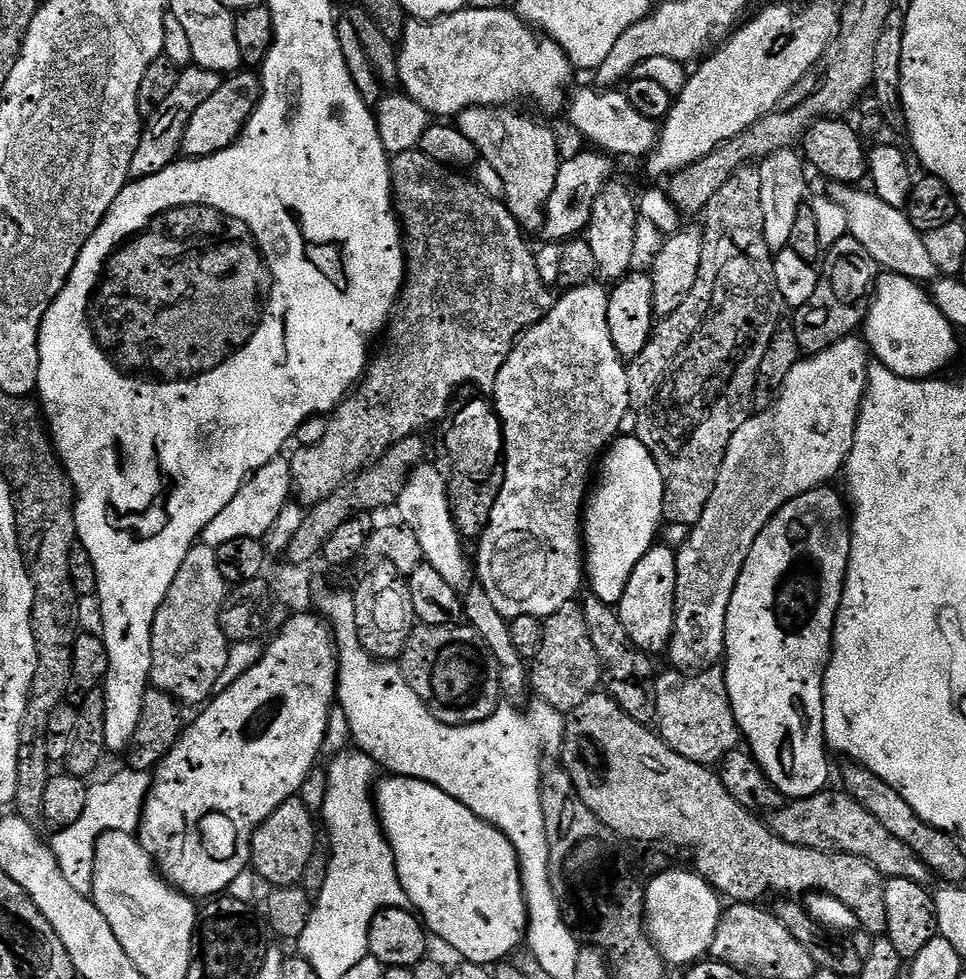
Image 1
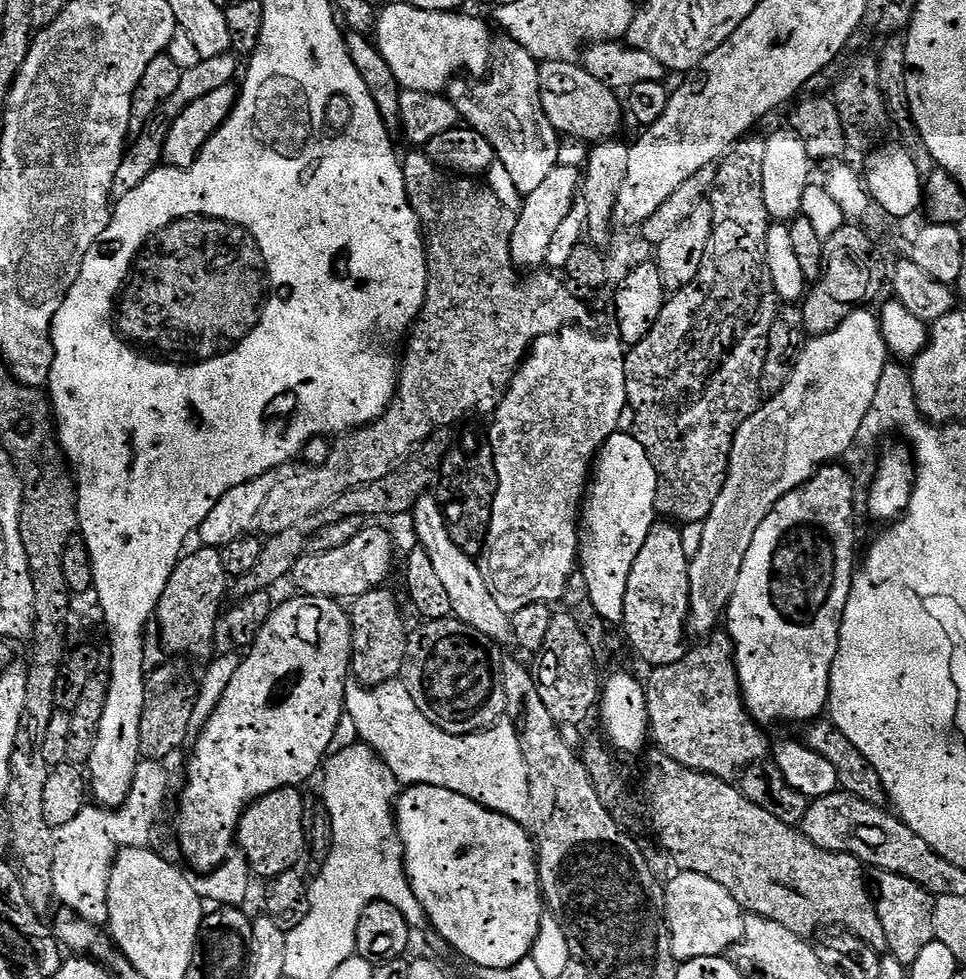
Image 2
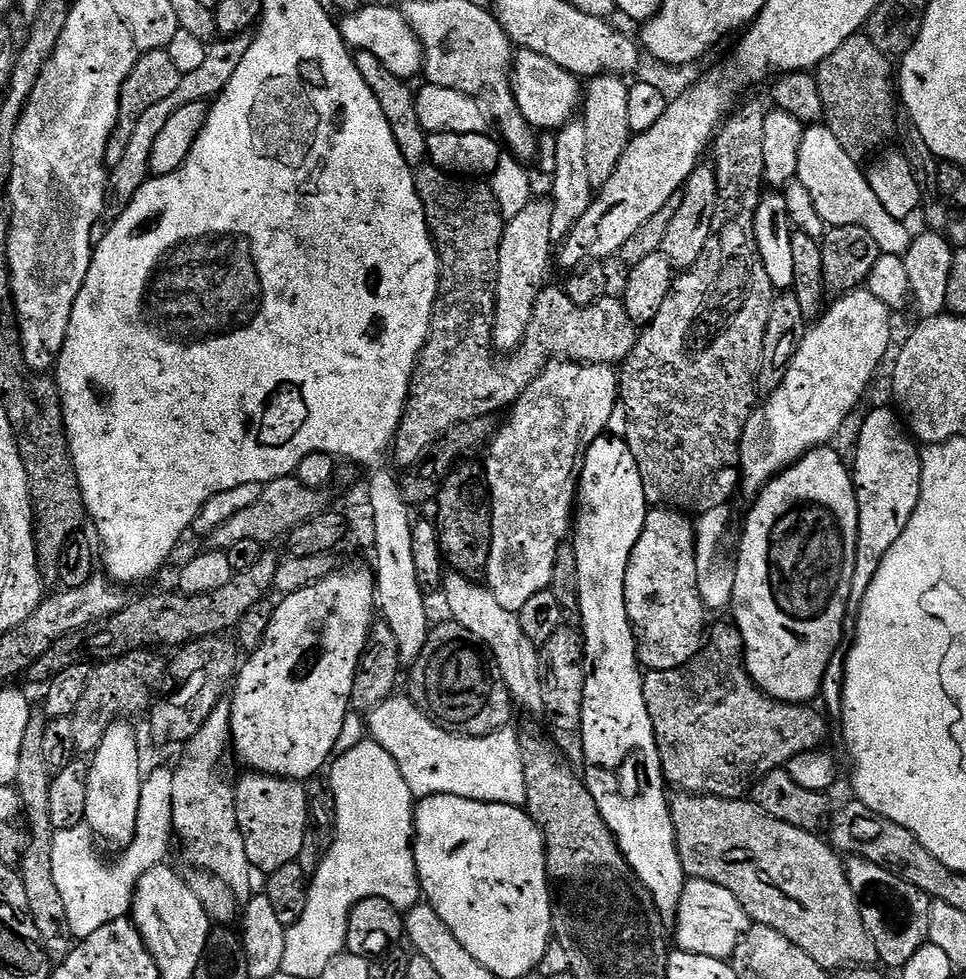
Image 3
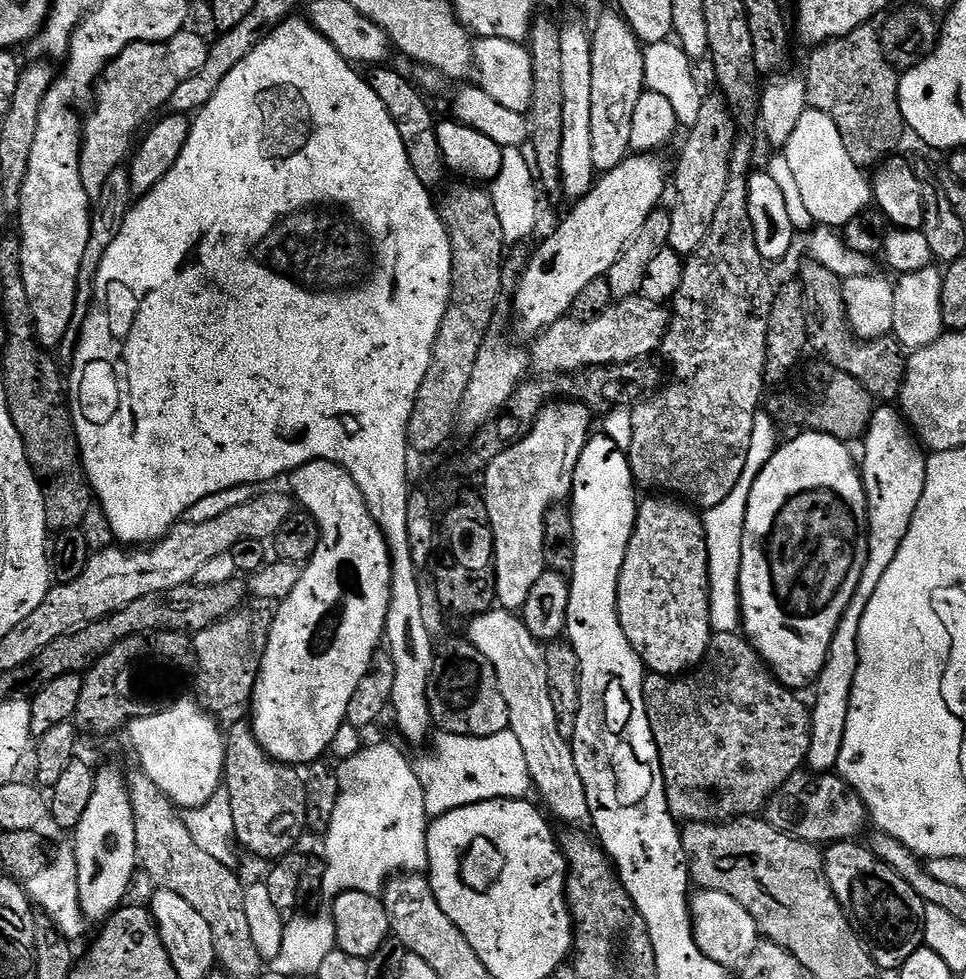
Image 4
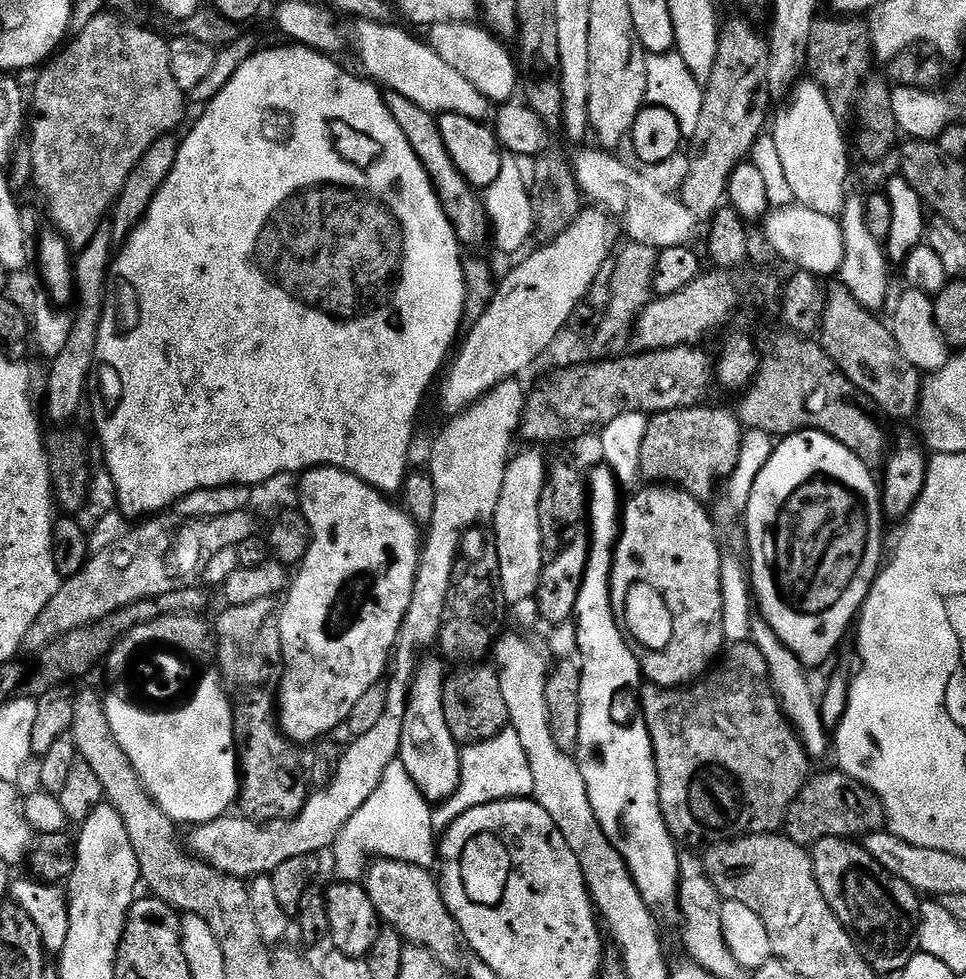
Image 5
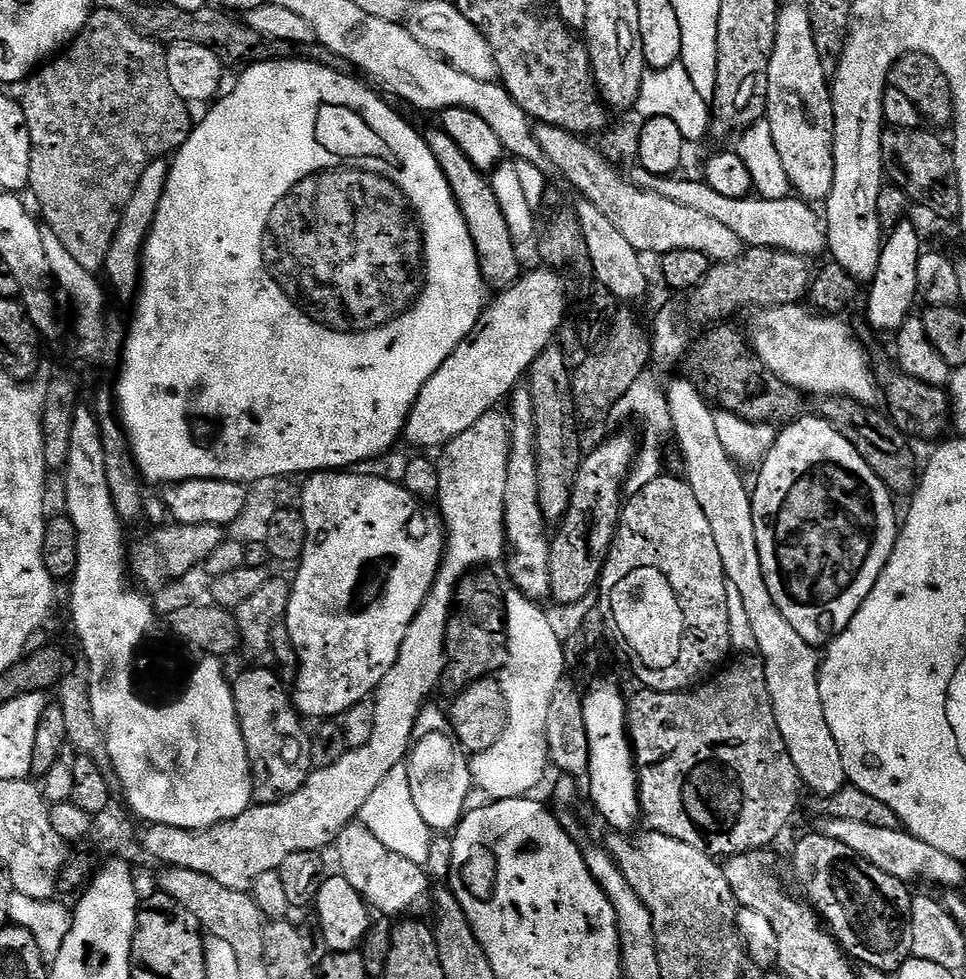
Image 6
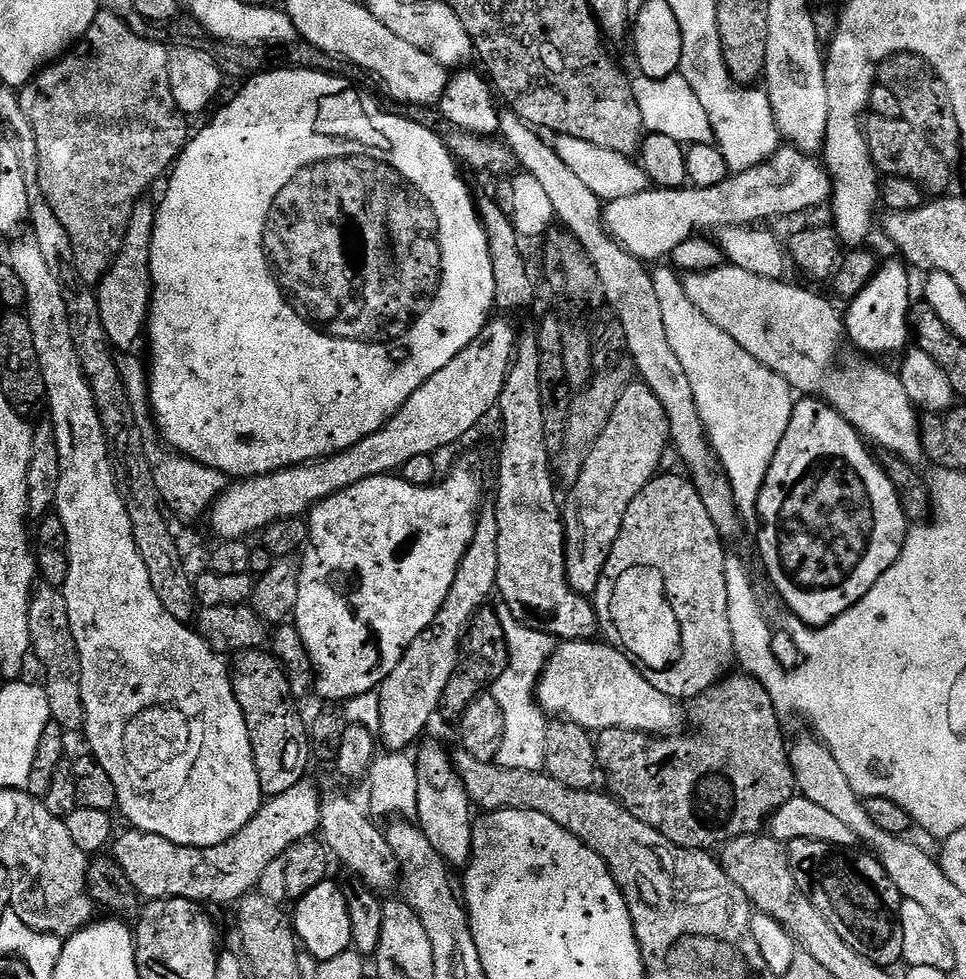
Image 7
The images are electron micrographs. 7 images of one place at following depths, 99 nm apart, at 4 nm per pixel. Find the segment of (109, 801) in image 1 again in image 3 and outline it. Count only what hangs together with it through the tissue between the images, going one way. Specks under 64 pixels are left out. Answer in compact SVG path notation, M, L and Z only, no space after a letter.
M156 768L152 773L143 777L140 786L140 801L138 802L138 814L136 815L136 833L132 835L132 841L123 849L124 852L117 862L116 868L104 868L104 860L96 849L97 837L92 835L92 829L87 823L79 824L73 828L61 828L52 833L52 853L50 854L50 866L54 874L54 886L58 886L58 895L62 898L62 906L66 906L66 928L77 941L90 938L94 930L102 930L115 920L123 920L129 915L132 907L132 895L136 892L138 882L146 870L165 863L168 856L168 843L174 840L171 822L171 802L173 799L173 769Z

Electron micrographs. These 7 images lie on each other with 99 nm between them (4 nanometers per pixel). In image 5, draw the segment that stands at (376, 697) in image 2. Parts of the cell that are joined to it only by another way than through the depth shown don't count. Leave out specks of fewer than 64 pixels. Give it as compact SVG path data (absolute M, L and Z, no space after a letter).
M511 726L494 738L482 740L478 744L468 744L460 750L460 781L450 798L440 801L432 809L432 827L447 830L459 816L483 804L495 800L518 800L532 796L534 778L530 774L530 762L522 742Z

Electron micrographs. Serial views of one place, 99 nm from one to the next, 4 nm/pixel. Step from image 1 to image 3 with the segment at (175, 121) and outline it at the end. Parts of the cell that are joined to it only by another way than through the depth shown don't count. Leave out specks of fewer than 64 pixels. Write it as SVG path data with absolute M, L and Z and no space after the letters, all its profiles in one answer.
M248 34L220 38L209 43L206 58L190 74L181 76L178 90L174 90L174 94L170 94L170 98L165 98L163 102L150 106L150 110L146 110L146 114L142 114L142 118L138 118L138 126L134 126L134 130L130 134L130 142L127 144L121 160L111 165L108 173L102 217L105 225L111 226L127 210L134 194L138 194L140 187L150 179L150 149L154 147L158 134L166 127L166 121L177 110L182 110L182 106L186 106L190 102L195 100L215 101L220 92L226 90L226 86L230 86L230 78L234 78L234 73L242 63L242 58L246 58L246 50L250 50L251 45L252 36Z

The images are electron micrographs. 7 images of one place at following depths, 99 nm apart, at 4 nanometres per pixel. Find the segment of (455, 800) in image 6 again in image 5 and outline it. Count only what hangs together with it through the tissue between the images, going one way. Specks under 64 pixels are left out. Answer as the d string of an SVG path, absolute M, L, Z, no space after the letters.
M436 654L427 656L419 661L408 691L398 763L406 766L406 774L410 774L420 793L428 799L428 803L435 806L450 798L458 788L461 745L454 738L454 734L450 734L450 726L446 726L446 710L442 706L446 679L445 661Z

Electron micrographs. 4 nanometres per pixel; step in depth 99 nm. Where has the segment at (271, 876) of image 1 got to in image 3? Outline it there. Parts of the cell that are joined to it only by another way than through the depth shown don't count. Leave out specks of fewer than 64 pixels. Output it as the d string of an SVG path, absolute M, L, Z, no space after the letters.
M249 771L240 781L235 781L237 820L242 834L243 845L246 846L246 855L250 864L257 873L271 874L277 872L282 866L297 863L301 859L300 851L309 839L308 792L299 780L283 780L281 776L266 776L263 772Z

